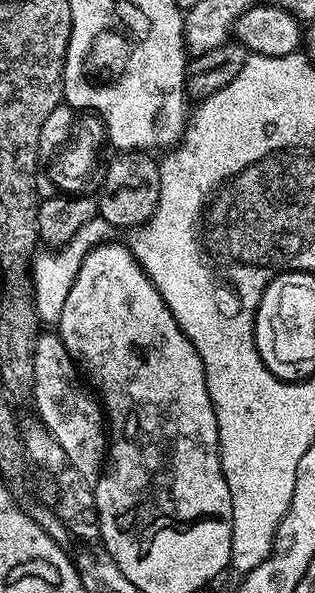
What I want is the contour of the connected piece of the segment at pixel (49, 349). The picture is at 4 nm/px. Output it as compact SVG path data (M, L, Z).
M41 332L34 344L32 398L40 413L37 414L38 421L50 432L50 436L54 436L54 440L58 440L74 472L78 472L82 480L95 484L100 479L106 461L106 418L76 361L70 352L66 352L66 344L62 344L59 333Z

